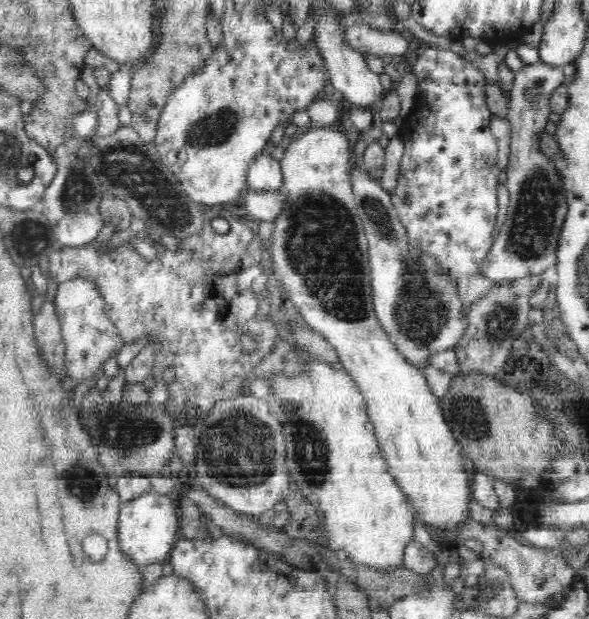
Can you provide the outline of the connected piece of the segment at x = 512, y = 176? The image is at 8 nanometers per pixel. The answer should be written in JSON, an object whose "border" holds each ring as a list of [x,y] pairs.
{"border":[[[542,61],[526,64],[515,73],[506,118],[513,136],[508,167],[505,169],[505,186],[510,192],[510,204],[506,220],[480,269],[482,275],[495,285],[506,279],[541,275],[557,262],[557,243],[568,213],[569,195],[558,170],[559,164],[539,150],[539,136],[545,133],[552,113],[550,99],[554,91],[564,85],[564,81],[566,77],[561,67],[550,66]]]}

